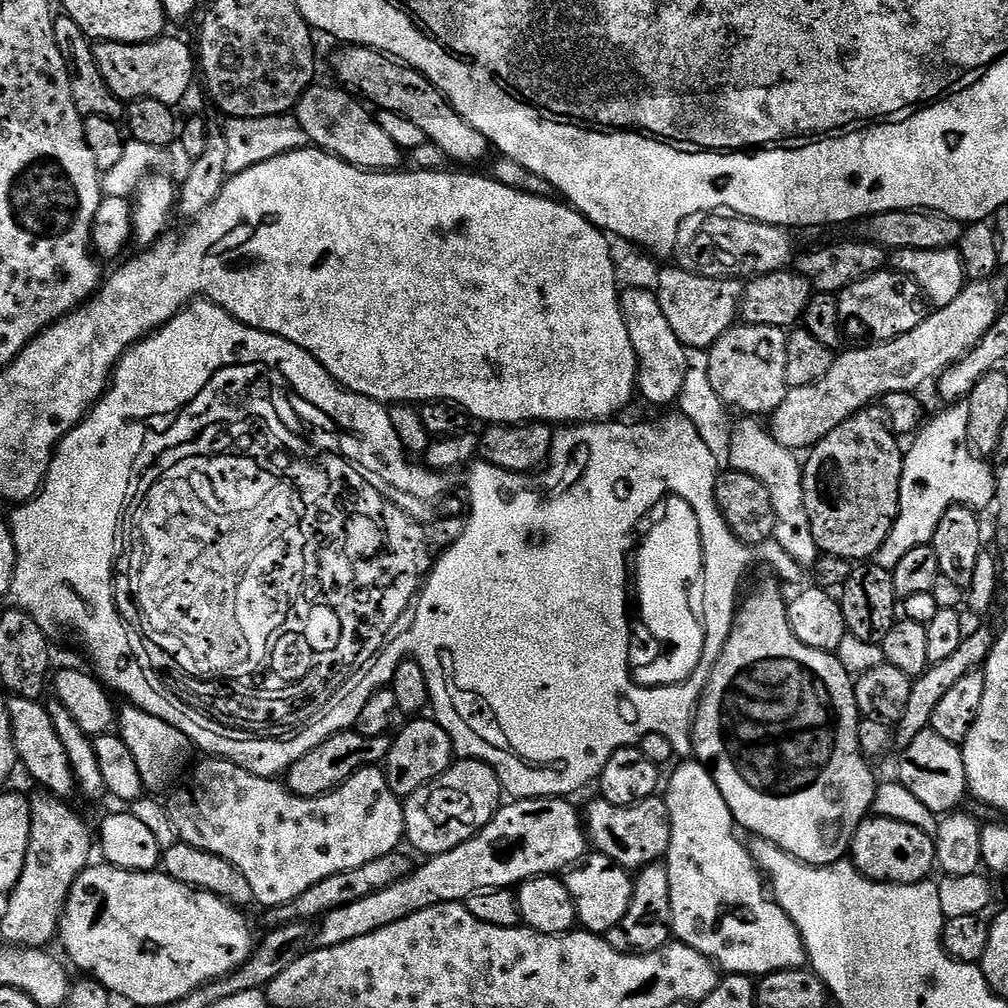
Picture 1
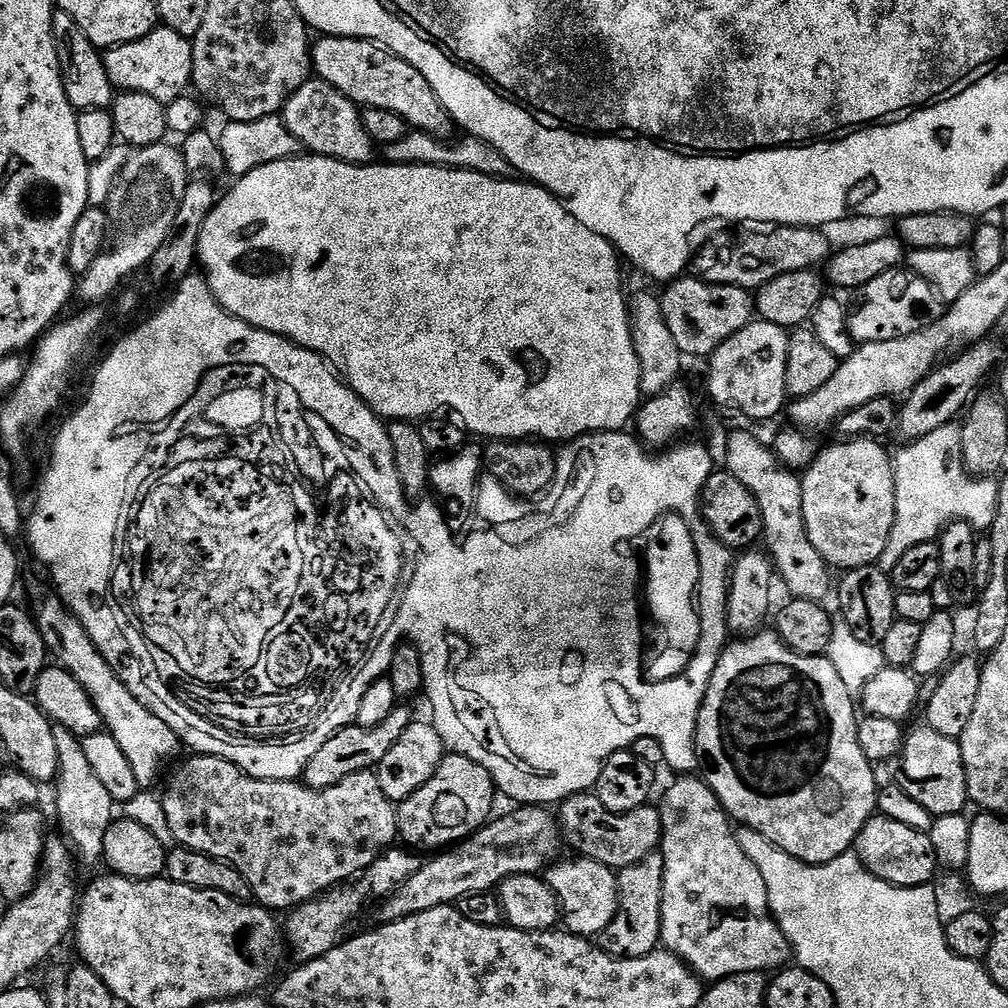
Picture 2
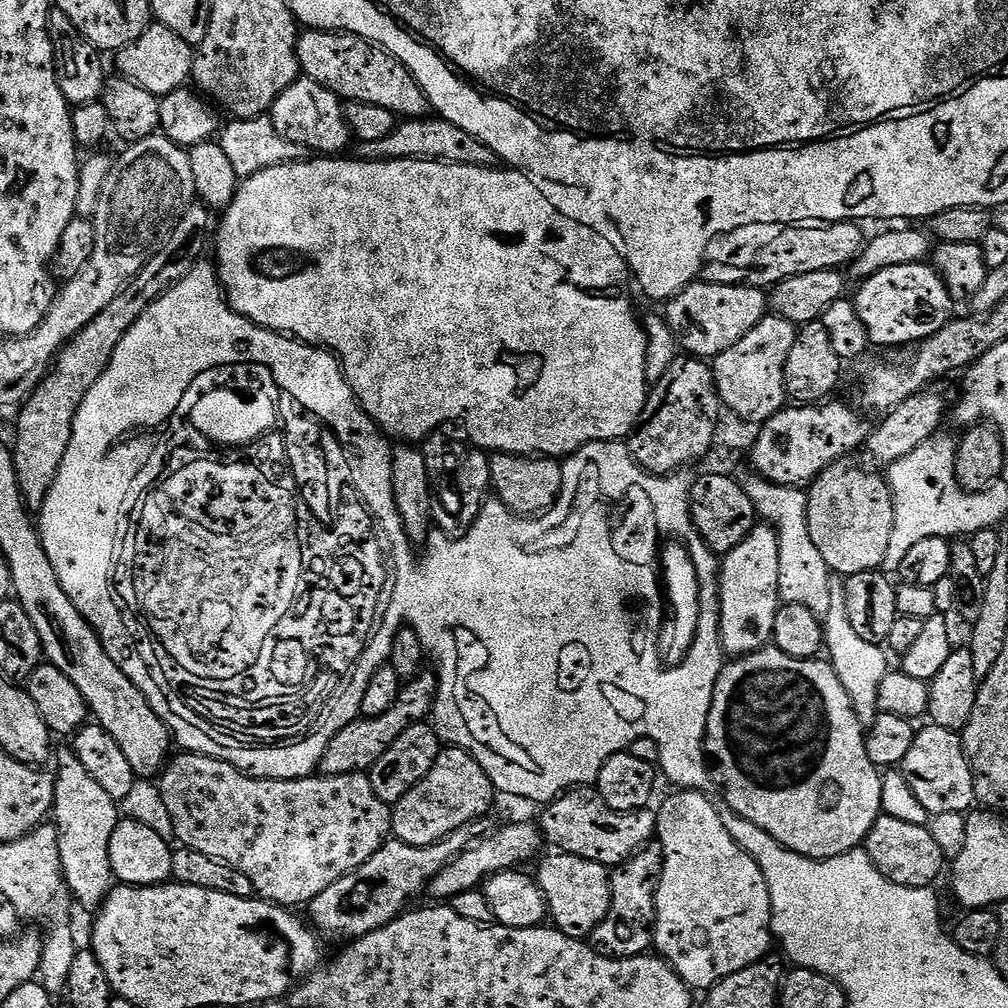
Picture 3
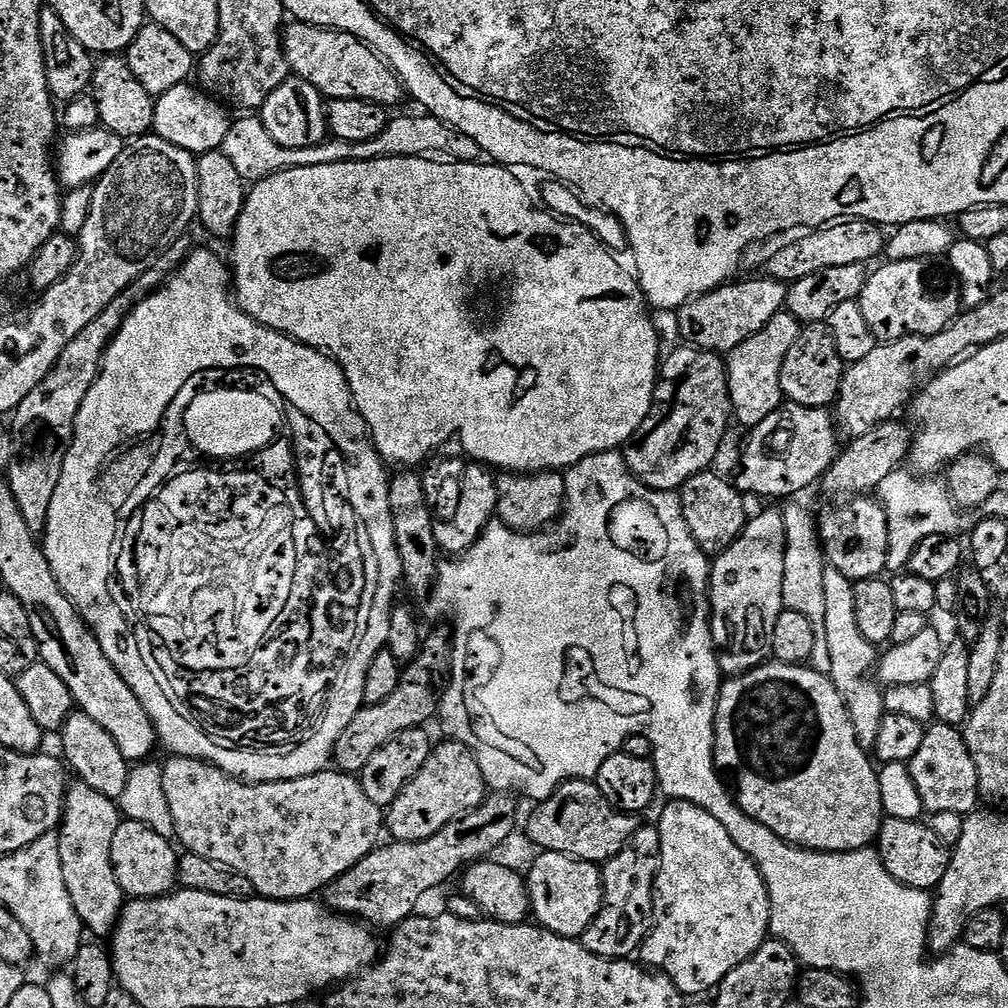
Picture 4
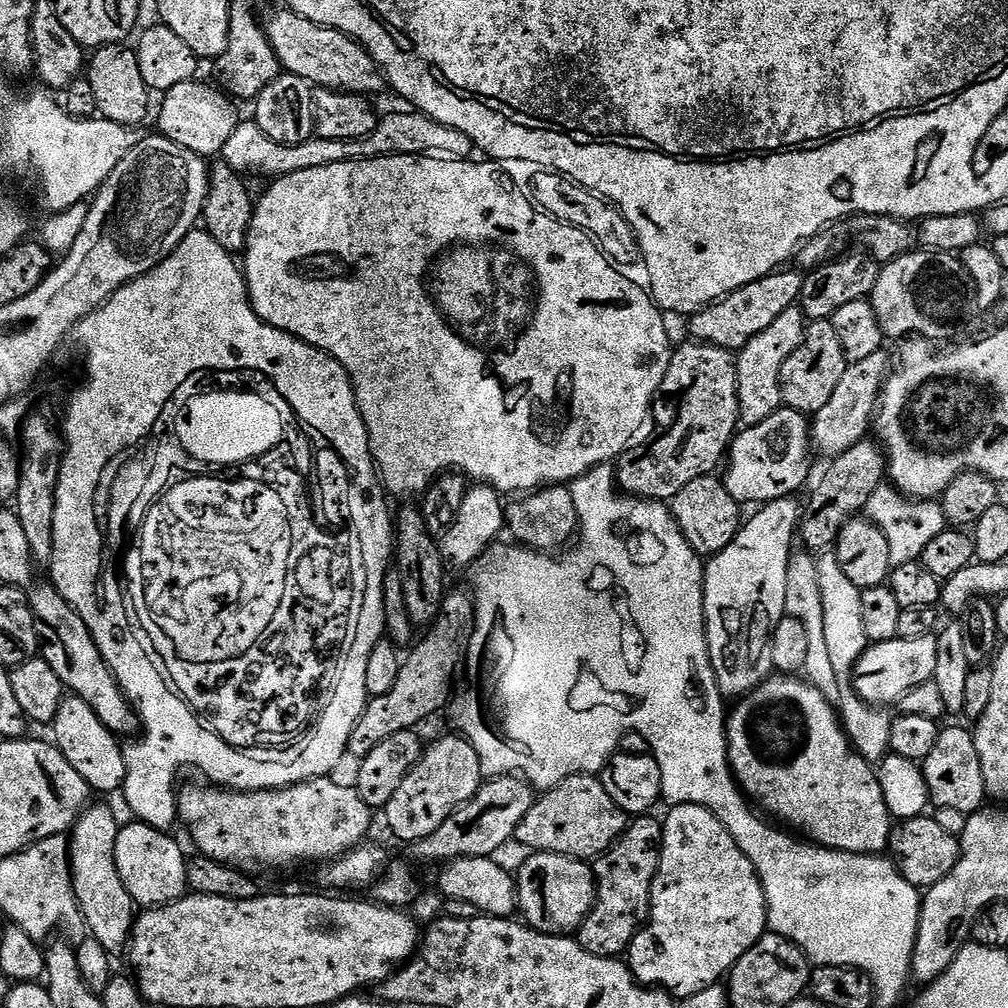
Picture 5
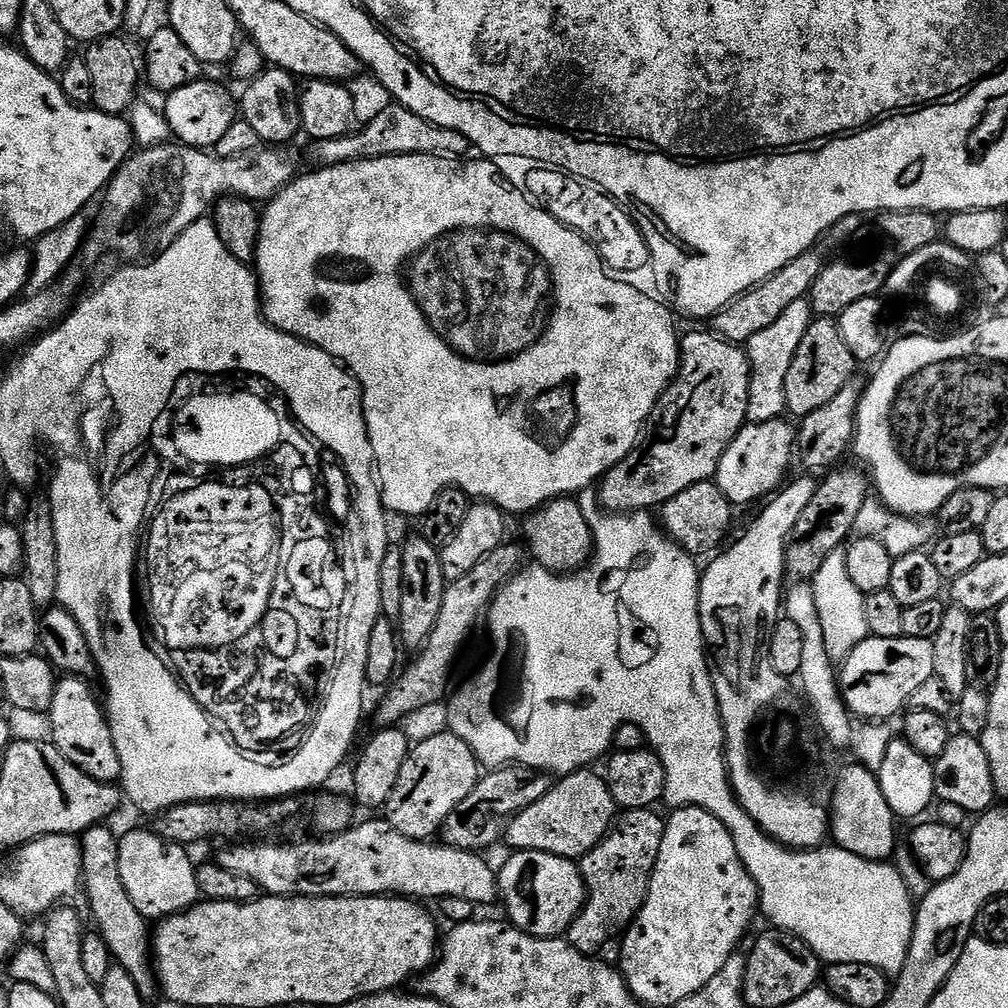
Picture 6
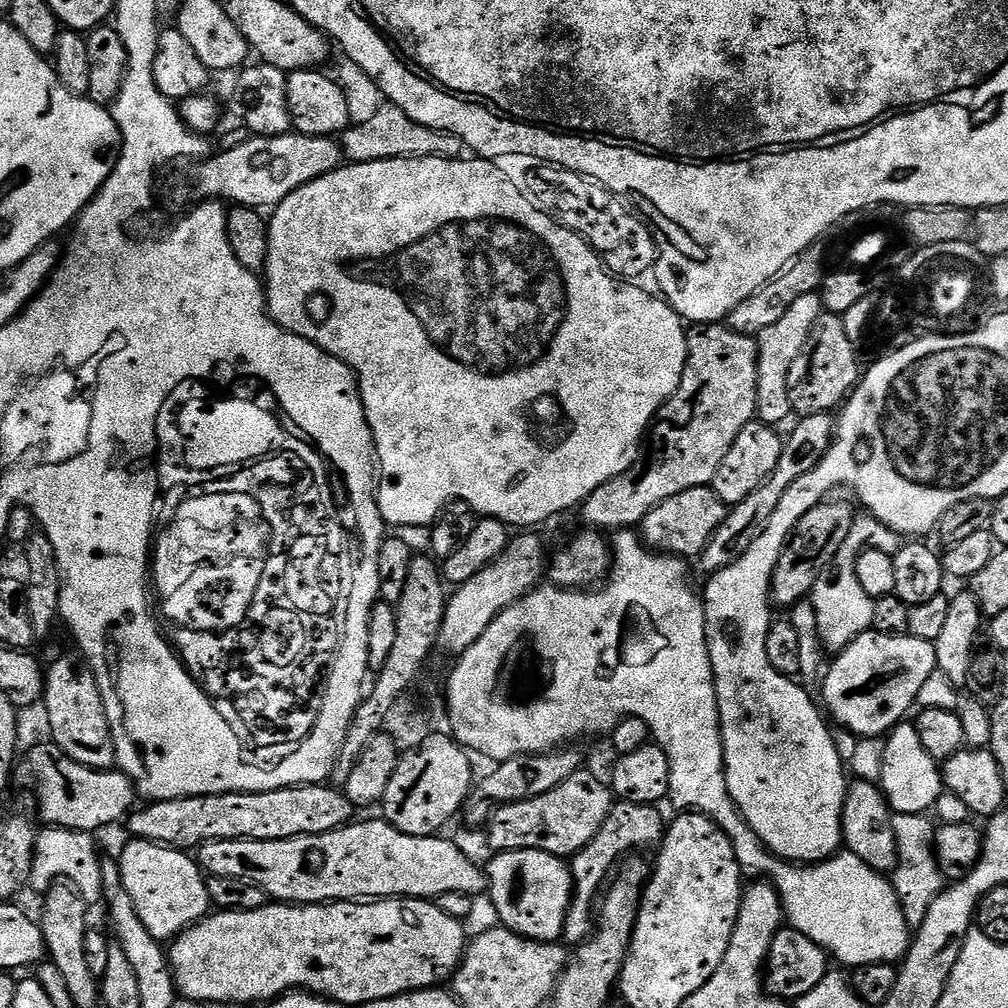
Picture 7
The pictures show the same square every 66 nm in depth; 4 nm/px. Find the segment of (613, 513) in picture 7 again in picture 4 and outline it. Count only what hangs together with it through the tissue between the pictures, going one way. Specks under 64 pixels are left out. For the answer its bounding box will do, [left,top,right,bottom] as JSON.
[622,346,734,492]

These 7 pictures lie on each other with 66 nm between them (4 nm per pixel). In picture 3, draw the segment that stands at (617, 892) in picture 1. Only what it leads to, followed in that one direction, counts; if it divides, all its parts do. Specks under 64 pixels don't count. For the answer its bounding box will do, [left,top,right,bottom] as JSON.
[535,850,612,941]

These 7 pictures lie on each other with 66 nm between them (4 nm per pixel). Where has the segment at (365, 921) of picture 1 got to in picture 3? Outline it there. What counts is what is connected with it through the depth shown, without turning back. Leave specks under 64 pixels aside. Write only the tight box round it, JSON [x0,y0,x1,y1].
[426,823,542,902]

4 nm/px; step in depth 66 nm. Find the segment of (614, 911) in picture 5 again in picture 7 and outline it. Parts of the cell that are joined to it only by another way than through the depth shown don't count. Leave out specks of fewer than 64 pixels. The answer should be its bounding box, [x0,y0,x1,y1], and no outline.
[562,800,666,946]

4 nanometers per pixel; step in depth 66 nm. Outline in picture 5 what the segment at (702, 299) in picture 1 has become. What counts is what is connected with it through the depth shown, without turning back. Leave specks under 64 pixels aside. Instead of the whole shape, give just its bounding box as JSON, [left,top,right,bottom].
[687,270,804,350]

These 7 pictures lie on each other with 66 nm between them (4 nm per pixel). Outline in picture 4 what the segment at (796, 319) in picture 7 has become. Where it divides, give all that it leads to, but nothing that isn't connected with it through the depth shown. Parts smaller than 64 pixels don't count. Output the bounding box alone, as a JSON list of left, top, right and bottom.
[727,311,802,430]

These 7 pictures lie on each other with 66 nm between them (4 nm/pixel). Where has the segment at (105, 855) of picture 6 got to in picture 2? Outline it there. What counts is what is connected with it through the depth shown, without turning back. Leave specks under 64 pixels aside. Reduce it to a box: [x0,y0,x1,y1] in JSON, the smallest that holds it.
[54,727,114,865]

